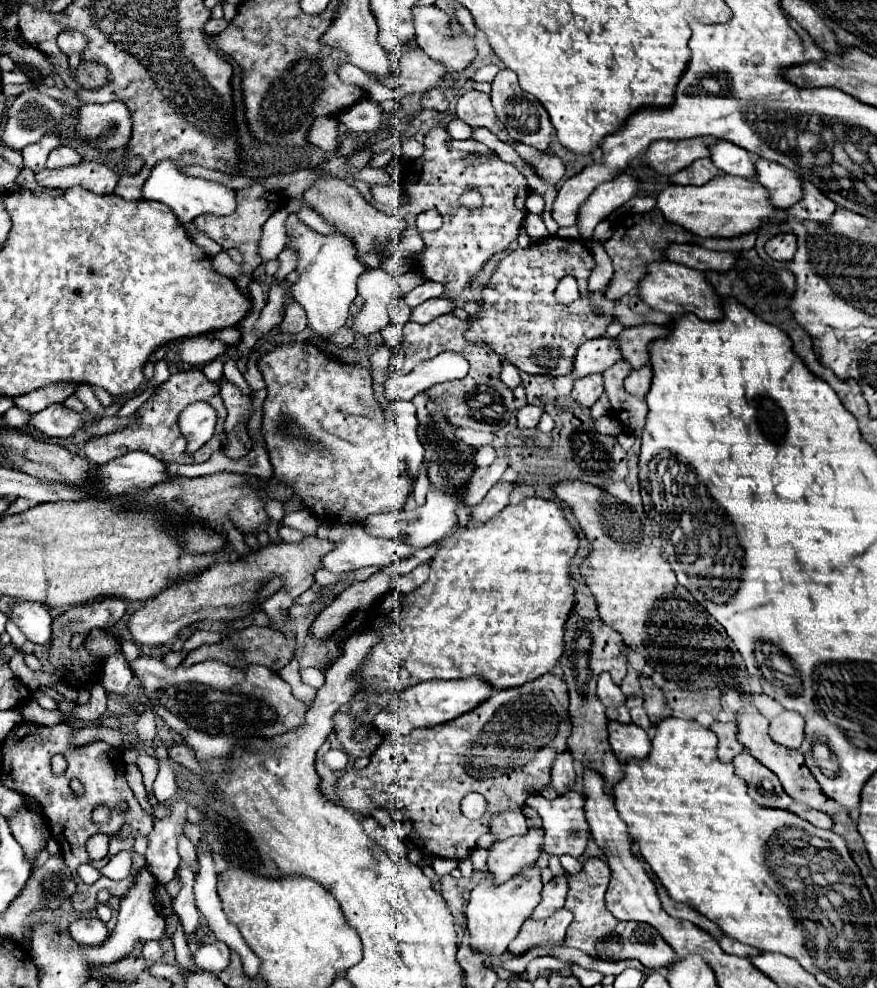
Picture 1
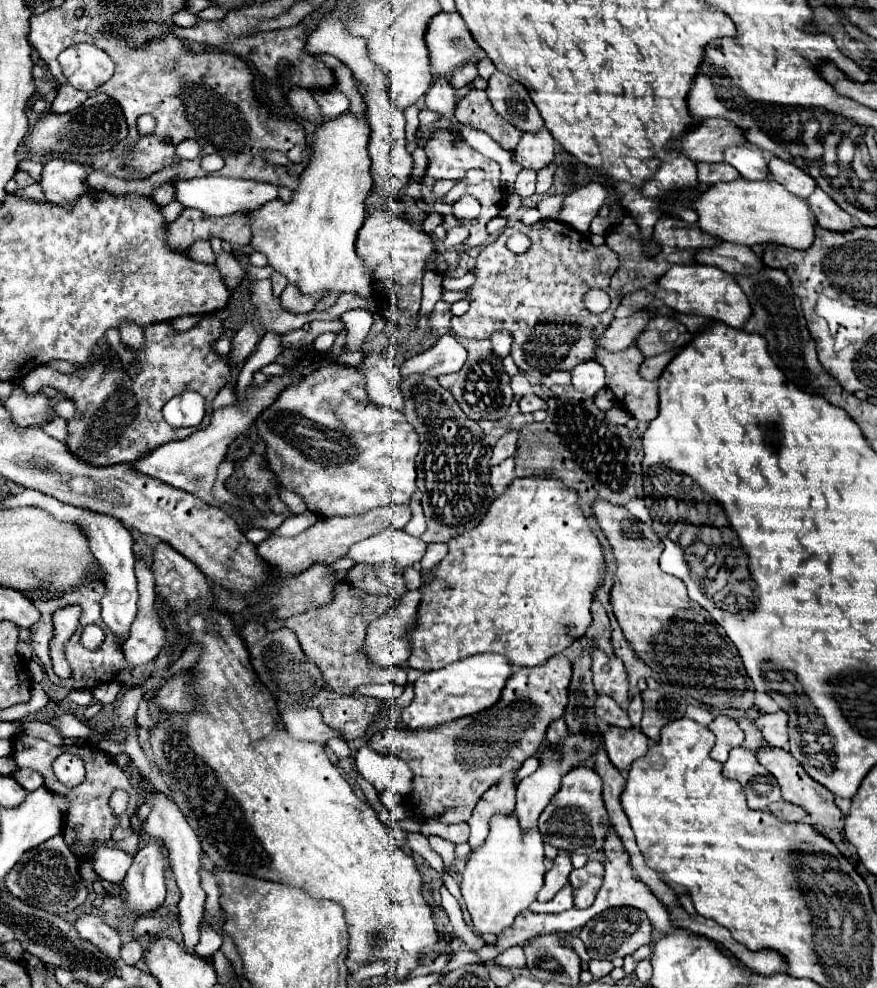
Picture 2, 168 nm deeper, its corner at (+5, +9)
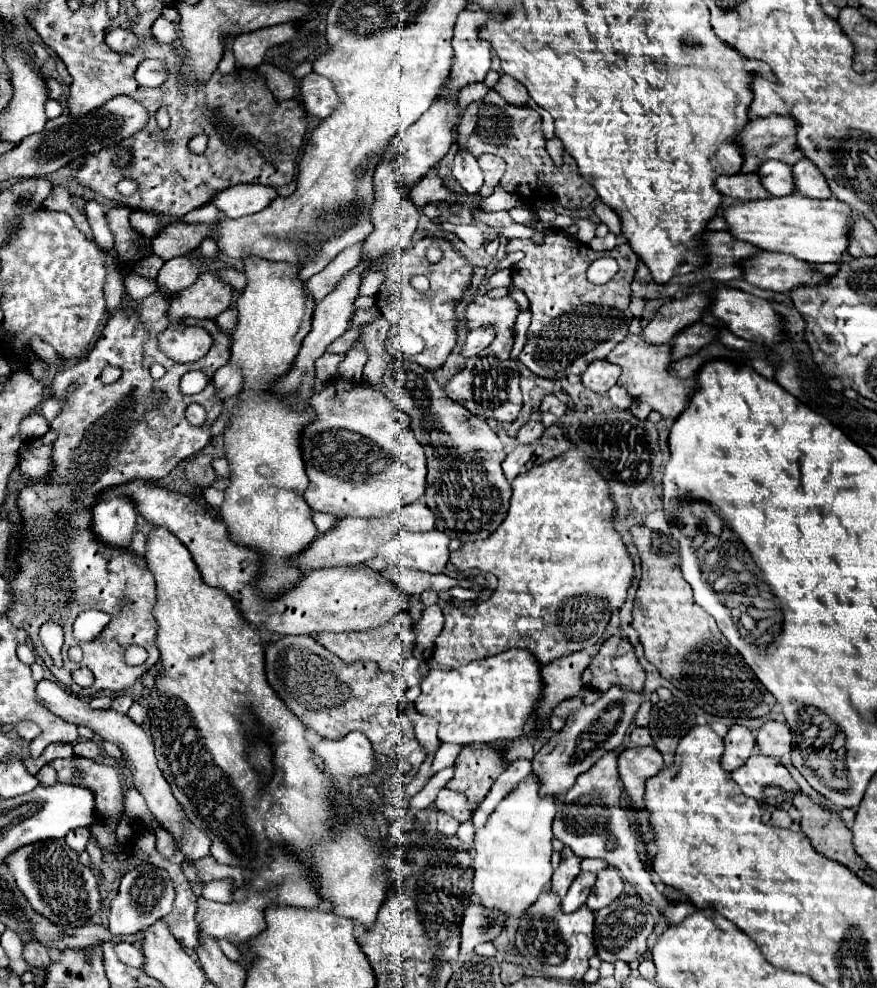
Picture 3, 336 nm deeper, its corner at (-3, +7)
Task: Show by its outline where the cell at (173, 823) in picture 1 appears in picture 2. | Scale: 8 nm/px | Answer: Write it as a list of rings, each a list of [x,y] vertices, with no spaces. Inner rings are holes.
[[[151,840],[133,856],[133,868],[129,868],[123,886],[131,914],[147,914],[163,904],[167,862],[167,848],[159,840]]]

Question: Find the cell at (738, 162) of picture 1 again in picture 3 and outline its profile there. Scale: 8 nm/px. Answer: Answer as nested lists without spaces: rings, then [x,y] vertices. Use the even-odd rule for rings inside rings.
[[[769,160],[769,162],[761,164],[761,168],[759,168],[757,174],[759,174],[763,186],[773,196],[777,196],[777,198],[797,192],[793,170],[791,170],[789,164],[783,164],[783,162],[777,162],[777,160]]]

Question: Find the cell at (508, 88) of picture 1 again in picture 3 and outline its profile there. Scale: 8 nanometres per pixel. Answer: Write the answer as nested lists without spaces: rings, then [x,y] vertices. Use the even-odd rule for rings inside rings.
[[[501,74],[499,82],[495,86],[495,92],[499,92],[513,106],[525,106],[527,100],[529,100],[527,88],[521,82],[517,82],[515,78],[507,76],[507,74]]]

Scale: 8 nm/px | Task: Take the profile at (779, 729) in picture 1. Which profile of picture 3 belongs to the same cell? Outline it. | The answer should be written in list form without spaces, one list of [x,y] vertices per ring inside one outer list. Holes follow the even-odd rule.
[[[765,722],[757,732],[757,746],[763,756],[781,758],[791,752],[791,732],[785,722]]]

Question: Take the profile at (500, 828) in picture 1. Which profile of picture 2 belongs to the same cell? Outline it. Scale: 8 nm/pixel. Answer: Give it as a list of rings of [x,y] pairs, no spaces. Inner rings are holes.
[[[515,774],[503,776],[493,788],[489,788],[483,798],[477,802],[473,816],[469,818],[469,846],[479,848],[489,836],[489,822],[495,814],[509,816],[515,810]]]

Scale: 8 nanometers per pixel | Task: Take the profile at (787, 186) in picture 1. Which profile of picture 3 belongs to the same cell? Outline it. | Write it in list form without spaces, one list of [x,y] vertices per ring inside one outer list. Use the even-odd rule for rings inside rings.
[[[803,158],[801,162],[797,162],[793,166],[793,174],[795,174],[795,184],[797,190],[801,194],[805,194],[807,198],[831,198],[831,188],[825,180],[825,176],[821,174],[821,170],[807,158]]]

